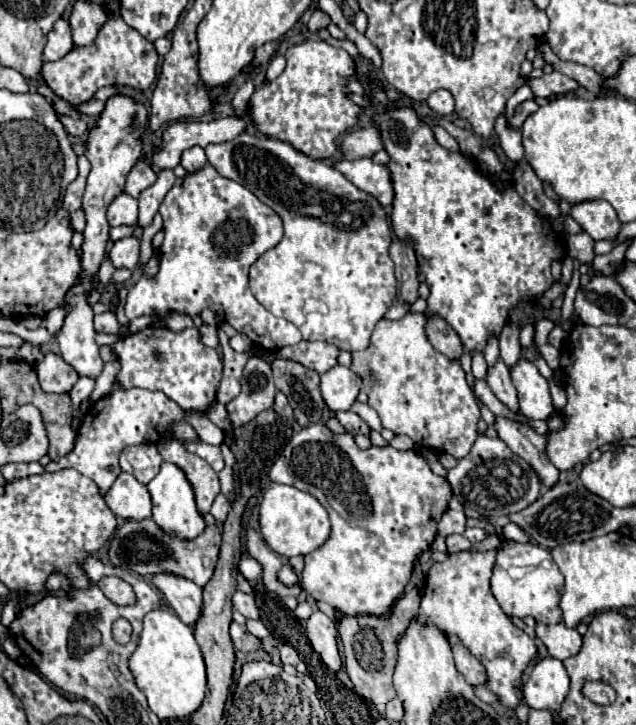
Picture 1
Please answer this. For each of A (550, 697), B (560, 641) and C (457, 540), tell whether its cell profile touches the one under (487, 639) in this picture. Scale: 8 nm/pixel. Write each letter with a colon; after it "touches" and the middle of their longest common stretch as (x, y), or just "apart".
A: touches (523, 693)
B: touches (542, 642)
C: touches (460, 551)

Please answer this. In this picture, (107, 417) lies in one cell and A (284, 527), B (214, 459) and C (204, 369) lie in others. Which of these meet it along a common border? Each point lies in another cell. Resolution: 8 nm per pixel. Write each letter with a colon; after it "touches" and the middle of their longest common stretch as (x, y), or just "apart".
A: apart
B: touches (210, 443)
C: touches (164, 394)

